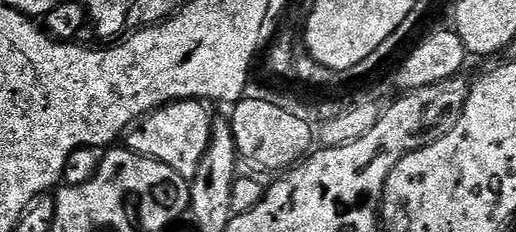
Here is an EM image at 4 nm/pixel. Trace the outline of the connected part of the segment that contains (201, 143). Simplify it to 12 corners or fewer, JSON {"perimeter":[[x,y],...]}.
{"perimeter":[[172,101],[141,117],[126,148],[191,179],[213,114]]}

